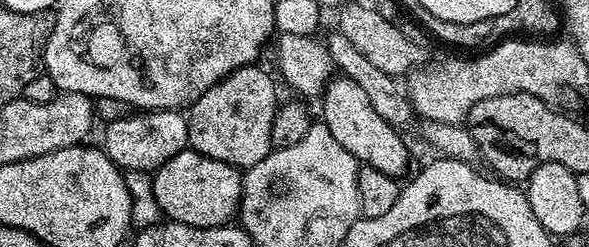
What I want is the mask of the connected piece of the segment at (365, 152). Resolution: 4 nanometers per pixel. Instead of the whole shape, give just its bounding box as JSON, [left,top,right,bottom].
[321,78,409,178]

